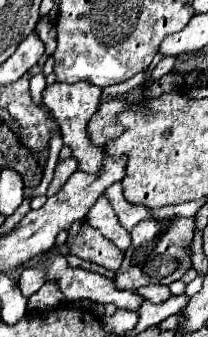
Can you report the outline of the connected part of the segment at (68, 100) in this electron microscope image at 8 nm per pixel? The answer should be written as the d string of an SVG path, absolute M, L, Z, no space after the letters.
M55 82L43 90L43 106L61 124L63 144L67 144L73 150L73 156L79 160L79 170L83 170L83 172L97 172L97 168L101 166L101 160L103 160L103 148L93 146L87 136L87 122L99 110L99 104L101 104L101 88L93 86L89 82L75 82L75 84Z

